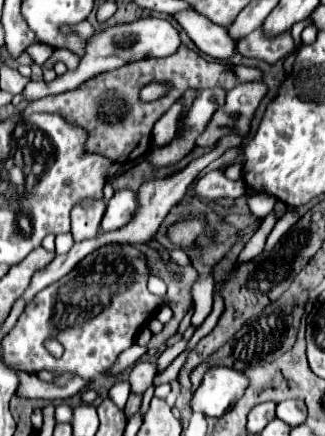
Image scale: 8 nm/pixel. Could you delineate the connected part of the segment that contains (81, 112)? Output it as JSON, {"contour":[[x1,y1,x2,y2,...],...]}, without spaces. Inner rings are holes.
{"contour":[[181,45,173,55,165,59,141,59,133,61,121,69,107,71,101,75,91,77,81,87,61,93,43,97,41,101,35,101,27,105,21,115,31,113,59,113,67,123,81,125,87,131,85,151,87,153,101,153,103,157,115,161,115,163,129,163,135,161,151,151,151,129,155,121,177,101,187,89,207,89,207,87,223,87,225,91,231,91,237,85,237,75,233,75,233,67,219,61,207,61,199,53,187,49],[151,81,169,81,173,85,171,93,153,101,143,103,139,99,139,91,143,85]]}

